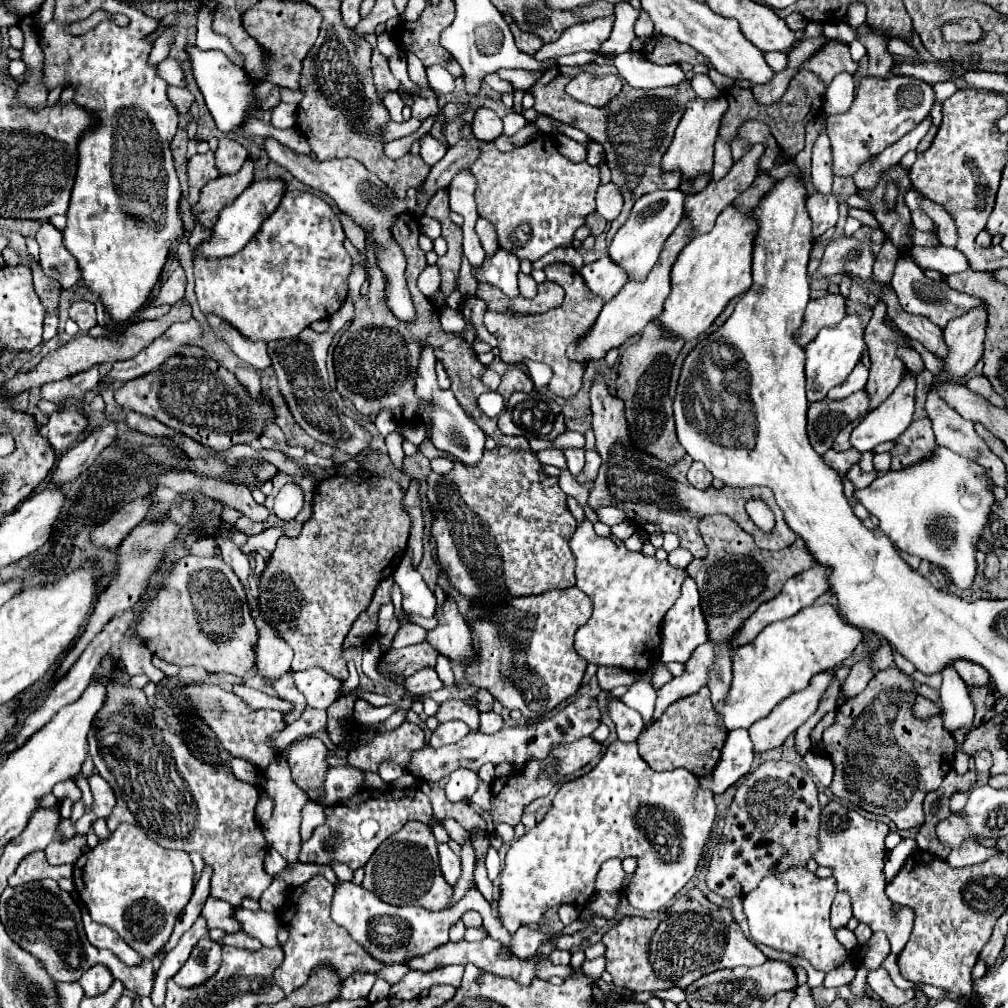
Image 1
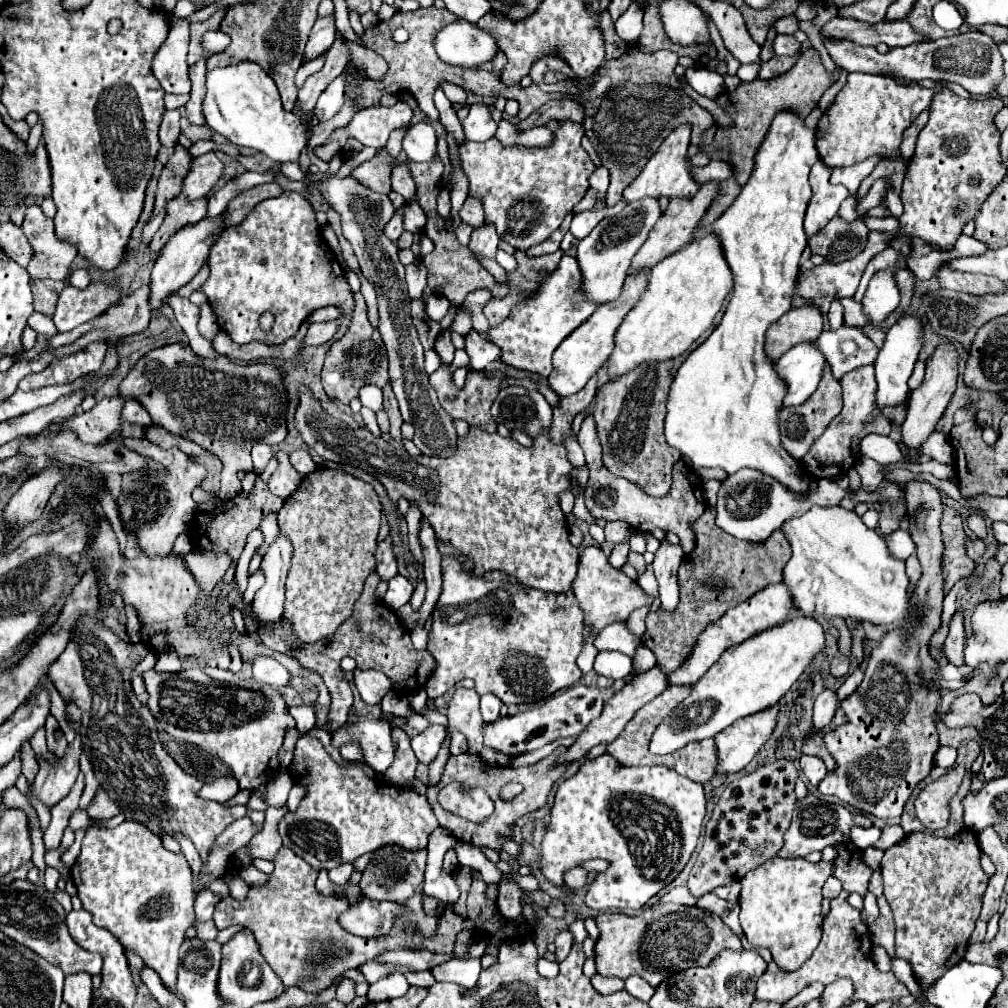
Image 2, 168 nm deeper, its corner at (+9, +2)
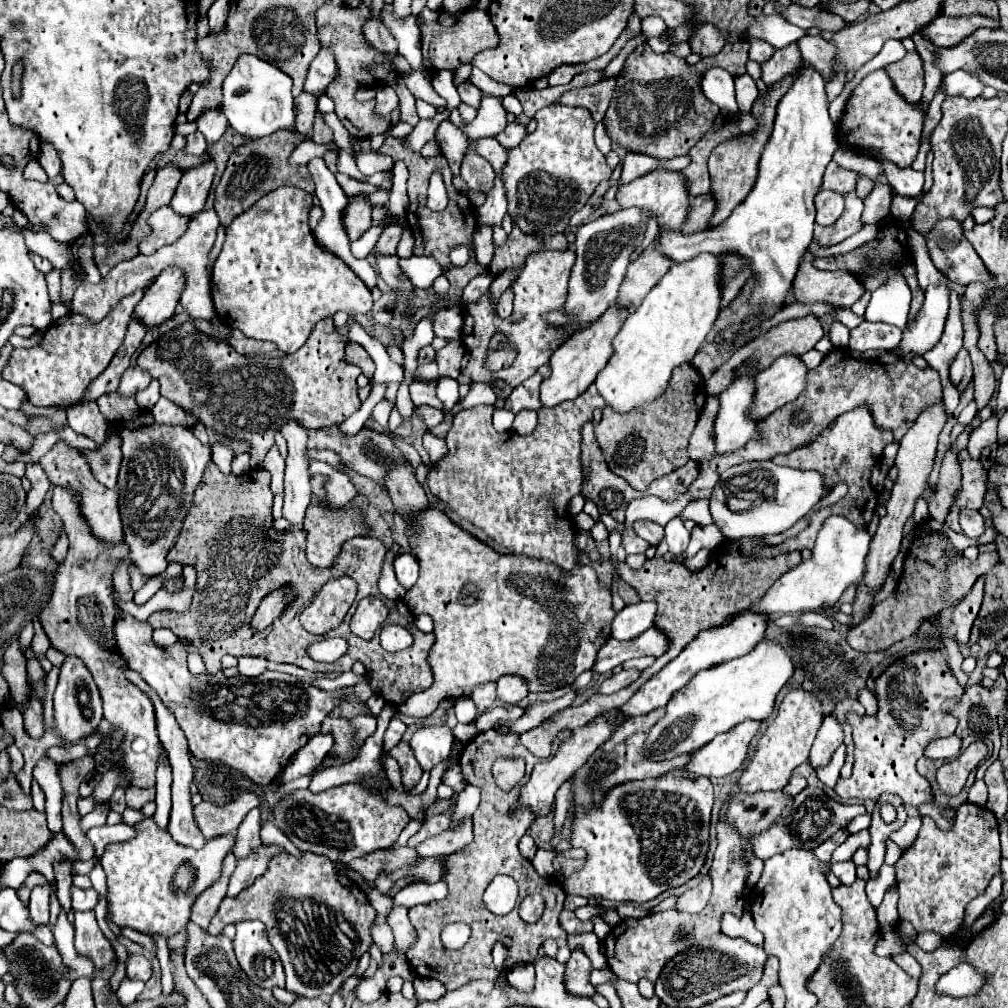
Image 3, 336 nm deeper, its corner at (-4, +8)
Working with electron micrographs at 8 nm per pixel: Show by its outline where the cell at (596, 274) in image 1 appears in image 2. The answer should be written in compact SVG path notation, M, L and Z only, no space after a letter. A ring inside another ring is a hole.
M564 254L558 268L540 278L536 292L522 296L510 316L500 326L490 328L490 342L502 350L498 358L512 368L536 372L546 378L552 372L552 352L596 310L596 304L588 302L580 292L580 284L582 276L576 258Z

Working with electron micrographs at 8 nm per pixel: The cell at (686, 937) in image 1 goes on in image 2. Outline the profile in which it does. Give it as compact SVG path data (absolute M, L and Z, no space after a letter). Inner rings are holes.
M662 904L648 908L638 916L602 912L596 916L596 922L600 928L600 938L594 948L598 974L622 980L638 974L654 988L666 974L676 974L690 966L708 966L720 950L742 950L740 938L720 920L720 916L696 908L672 910L672 904Z

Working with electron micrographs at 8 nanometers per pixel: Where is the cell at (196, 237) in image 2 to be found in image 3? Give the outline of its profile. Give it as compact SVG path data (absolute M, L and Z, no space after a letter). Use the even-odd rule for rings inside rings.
M179 266L165 268L153 284L145 290L143 300L137 304L133 316L141 318L147 326L157 326L175 314L181 292L185 288L185 272Z

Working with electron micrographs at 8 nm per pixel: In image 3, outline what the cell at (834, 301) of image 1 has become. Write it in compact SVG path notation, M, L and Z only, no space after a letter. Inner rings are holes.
M807 314L803 318L797 318L797 320L787 320L787 322L781 322L777 326L773 326L771 330L767 330L765 334L753 338L749 344L741 346L707 382L707 390L709 394L717 394L721 392L721 388L725 388L725 384L729 384L729 380L733 378L733 370L737 368L737 364L745 362L745 360L757 360L759 364L759 370L765 370L769 368L781 354L805 354L809 352L811 348L815 348L815 344L823 338L823 326L819 322L819 318L815 314Z

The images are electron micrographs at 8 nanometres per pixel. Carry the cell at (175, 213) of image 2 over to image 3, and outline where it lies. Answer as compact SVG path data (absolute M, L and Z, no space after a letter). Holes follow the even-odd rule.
M171 206L159 208L157 212L153 212L149 216L149 226L153 228L153 232L151 232L151 236L147 236L147 238L141 240L139 252L149 256L149 254L157 252L161 246L173 244L189 228L189 222L191 222L189 216L177 214Z

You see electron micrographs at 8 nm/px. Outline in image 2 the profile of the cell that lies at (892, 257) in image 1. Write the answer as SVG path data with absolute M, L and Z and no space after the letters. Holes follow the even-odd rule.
M870 232L868 236L868 244L866 250L860 252L856 258L850 258L846 262L840 264L822 264L822 266L814 266L812 270L800 272L800 278L796 282L796 296L804 298L804 300L814 300L814 298L822 298L822 296L834 296L834 298L852 298L858 282L862 278L862 272L866 268L866 264L870 262L870 258L878 252L882 252L888 246L888 240L894 238L894 232Z

